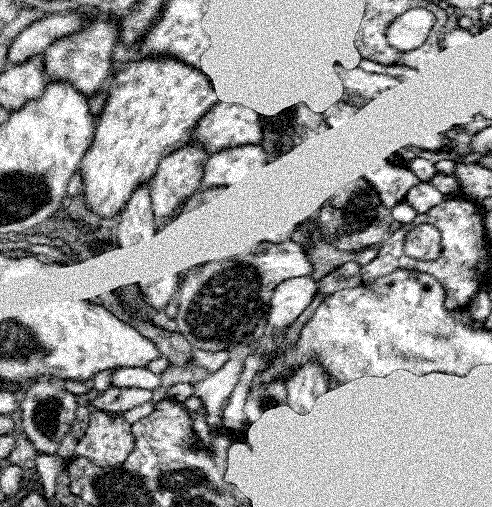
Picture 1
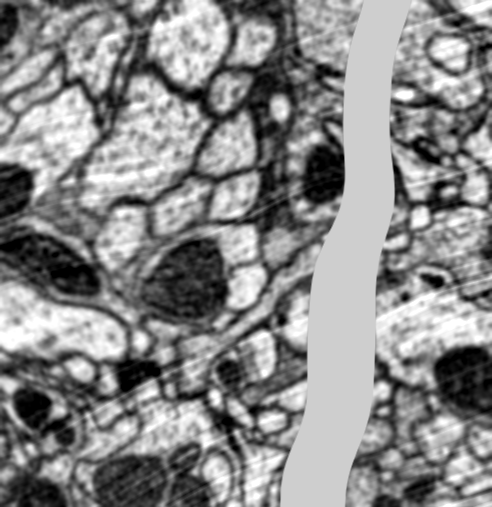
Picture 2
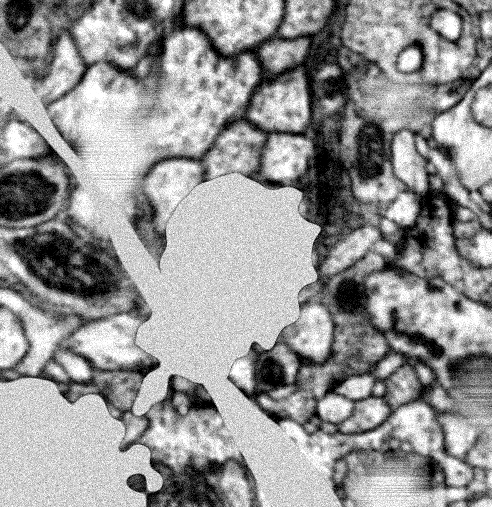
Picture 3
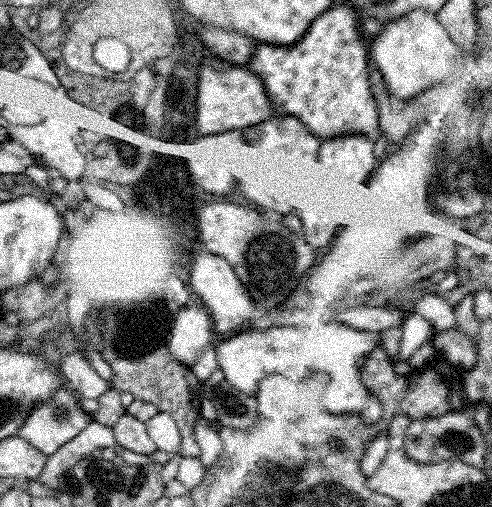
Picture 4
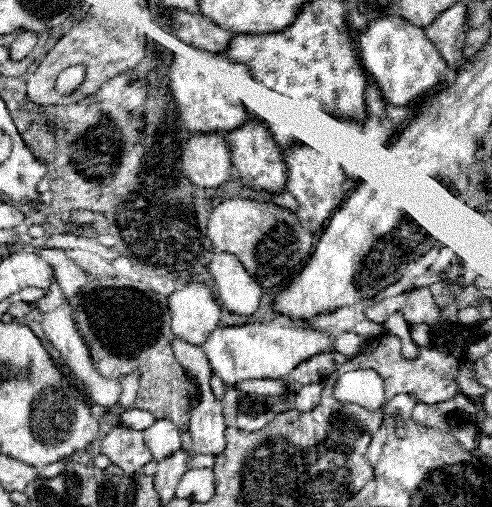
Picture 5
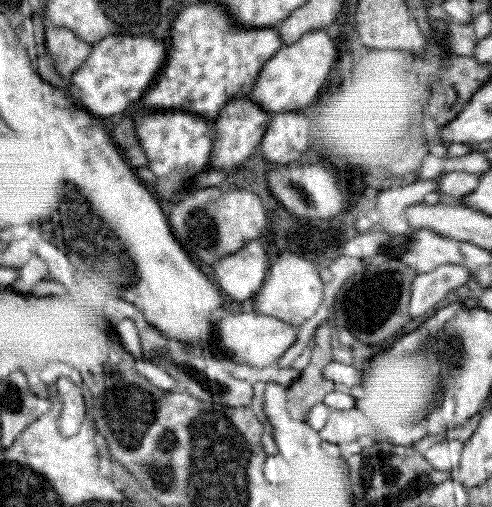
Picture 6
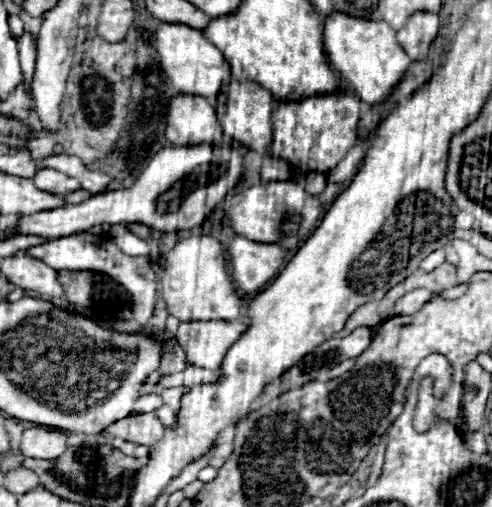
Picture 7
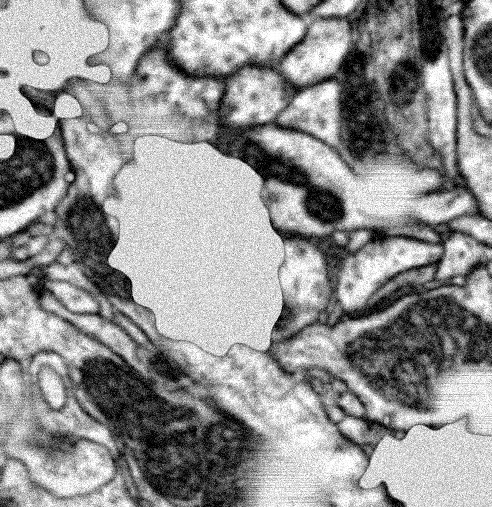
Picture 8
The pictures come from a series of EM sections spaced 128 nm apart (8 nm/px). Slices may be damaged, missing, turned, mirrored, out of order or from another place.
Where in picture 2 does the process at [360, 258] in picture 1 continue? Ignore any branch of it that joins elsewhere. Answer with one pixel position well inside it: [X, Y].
[399, 243]

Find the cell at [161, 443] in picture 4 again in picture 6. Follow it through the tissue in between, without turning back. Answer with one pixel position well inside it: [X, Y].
[318, 417]

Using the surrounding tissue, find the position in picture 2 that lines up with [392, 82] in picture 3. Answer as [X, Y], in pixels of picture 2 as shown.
[397, 105]

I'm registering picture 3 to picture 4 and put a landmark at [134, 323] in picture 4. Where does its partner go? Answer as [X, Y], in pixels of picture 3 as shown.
[370, 297]

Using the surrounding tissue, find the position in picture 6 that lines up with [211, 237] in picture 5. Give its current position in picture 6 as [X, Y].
[269, 230]

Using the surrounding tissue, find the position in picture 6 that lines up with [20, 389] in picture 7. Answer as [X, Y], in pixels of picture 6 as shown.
[457, 391]

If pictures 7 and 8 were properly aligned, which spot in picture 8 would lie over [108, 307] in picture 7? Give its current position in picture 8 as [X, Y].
[380, 308]

